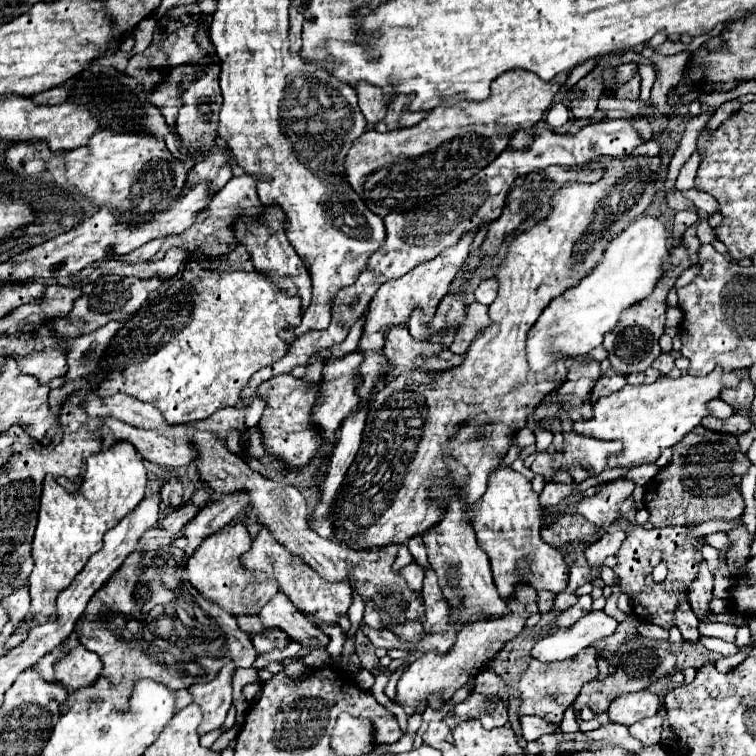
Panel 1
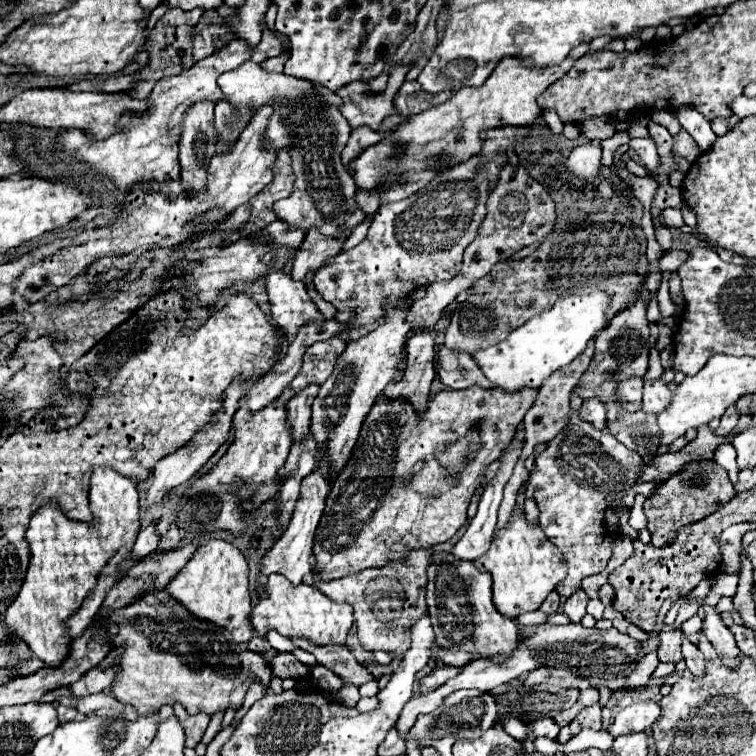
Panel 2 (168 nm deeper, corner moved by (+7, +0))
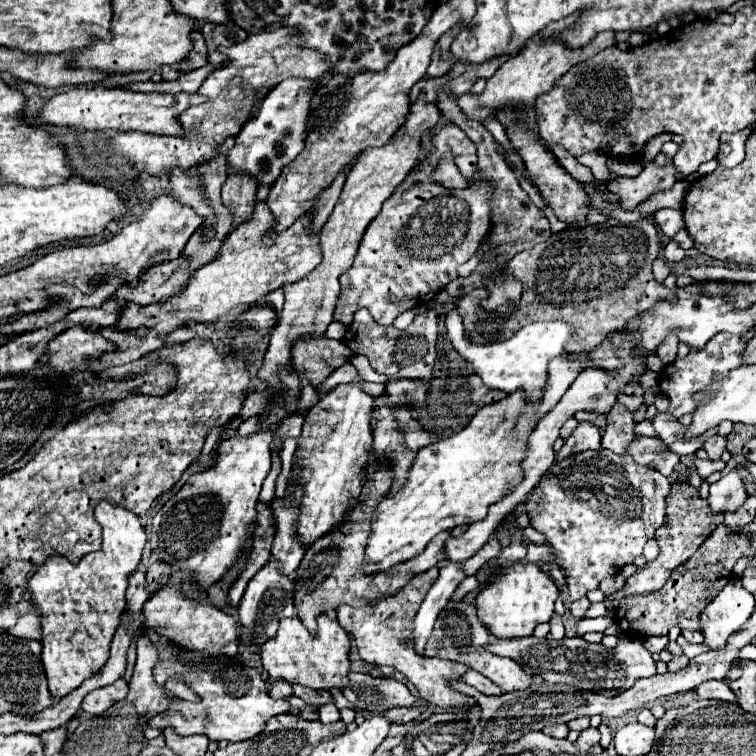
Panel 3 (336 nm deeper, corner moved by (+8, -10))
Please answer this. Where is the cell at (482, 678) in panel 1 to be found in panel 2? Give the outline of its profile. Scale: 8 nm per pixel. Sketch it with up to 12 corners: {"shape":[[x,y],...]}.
{"shape":[[505,717],[503,729],[513,739],[525,741],[529,727],[515,717]]}

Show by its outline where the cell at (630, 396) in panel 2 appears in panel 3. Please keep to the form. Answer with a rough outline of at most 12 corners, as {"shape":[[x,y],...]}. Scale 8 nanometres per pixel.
{"shape":[[616,403],[602,447],[622,455],[634,439],[634,413]]}

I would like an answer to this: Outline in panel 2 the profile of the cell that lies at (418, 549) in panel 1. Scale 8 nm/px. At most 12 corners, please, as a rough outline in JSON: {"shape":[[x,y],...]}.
{"shape":[[433,647],[433,659],[451,667],[465,667],[473,661],[469,653]]}

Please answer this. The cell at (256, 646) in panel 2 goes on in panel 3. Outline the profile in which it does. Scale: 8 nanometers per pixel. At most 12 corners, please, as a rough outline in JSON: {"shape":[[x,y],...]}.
{"shape":[[284,679],[270,683],[274,699],[292,695],[292,687]]}

